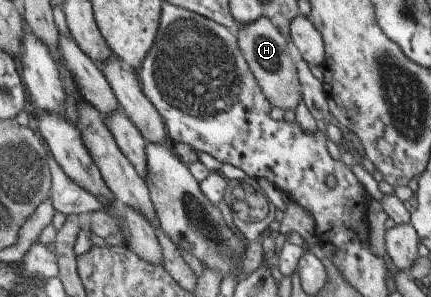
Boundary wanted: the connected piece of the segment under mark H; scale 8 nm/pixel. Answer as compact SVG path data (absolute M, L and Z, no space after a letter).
M258 16L250 24L238 25L235 37L250 74L254 76L260 92L270 102L270 106L284 111L295 110L301 96L295 55L287 39L270 23L270 17Z

